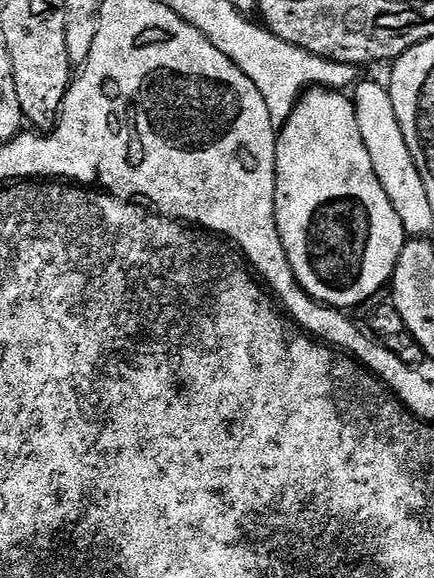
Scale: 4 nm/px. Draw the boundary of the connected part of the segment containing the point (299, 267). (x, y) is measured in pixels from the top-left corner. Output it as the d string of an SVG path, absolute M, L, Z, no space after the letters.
M330 88L308 90L296 103L289 120L281 127L281 133L275 144L275 219L294 281L299 282L304 292L315 301L332 308L359 306L362 302L369 301L382 286L384 289L390 283L403 245L409 241L409 235L403 226L401 216L397 216L393 204L389 204L389 196L385 196L385 188L381 188L377 172L373 172L373 160L369 160L369 148L365 148L365 140L361 140L361 128L357 128L354 101L346 93Z

